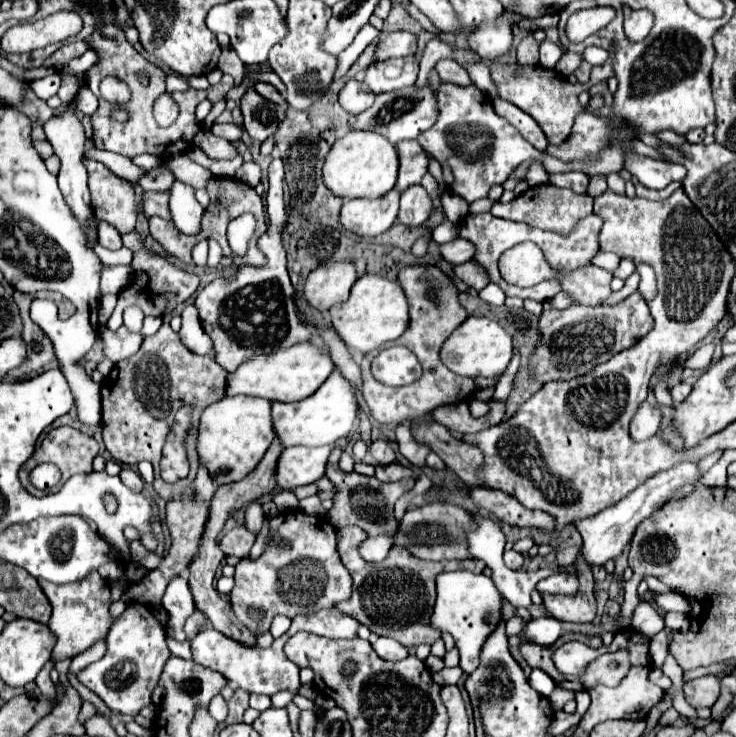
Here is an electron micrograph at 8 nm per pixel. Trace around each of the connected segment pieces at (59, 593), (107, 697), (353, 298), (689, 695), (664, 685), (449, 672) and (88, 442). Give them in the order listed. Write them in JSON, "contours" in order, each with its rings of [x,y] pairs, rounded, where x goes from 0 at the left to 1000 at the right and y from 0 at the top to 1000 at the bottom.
{"contours":[[[[125,775],[114,788],[101,788],[92,794],[71,794],[68,788],[52,788],[57,802],[63,805],[71,821],[71,837],[65,851],[79,864],[76,878],[71,881],[71,894],[82,897],[90,891],[103,891],[106,886],[117,883],[125,872],[139,867],[149,853],[149,794]]],[[[179,815],[147,859],[144,889],[136,897],[114,905],[106,913],[106,921],[111,929],[128,938],[149,962],[185,973],[193,959],[207,954],[207,935],[212,932],[228,891],[231,881],[226,875],[223,848],[212,843],[212,834],[201,821]]],[[[495,373],[478,387],[476,406],[448,419],[448,441],[484,479],[495,482],[514,474],[516,468],[541,460],[554,444],[554,411],[549,395],[541,381],[527,381],[516,373]]],[[[970,916],[943,921],[929,929],[929,948],[943,959],[967,959],[978,943],[978,924]]],[[[887,905],[883,909],[882,923],[898,932],[902,938],[908,936],[913,931],[912,923],[902,916],[901,910],[893,905]]],[[[603,905],[601,910],[595,910],[595,913],[590,913],[587,910],[587,921],[595,927],[595,929],[617,929],[617,927],[622,927],[622,921],[628,919],[628,908],[625,905],[617,905],[617,908],[609,908],[609,905]]],[[[79,579],[79,582],[71,582],[60,593],[57,604],[46,612],[45,617],[30,632],[26,639],[26,650],[38,669],[46,669],[46,661],[41,658],[39,651],[41,639],[52,630],[73,628],[84,639],[84,650],[73,661],[73,666],[79,666],[90,655],[90,650],[98,647],[101,642],[120,642],[120,639],[125,639],[125,627],[130,617],[133,617],[133,598],[128,598],[128,593],[122,593],[122,590],[117,590],[117,588],[106,585],[106,582],[98,582],[98,579]]]]}

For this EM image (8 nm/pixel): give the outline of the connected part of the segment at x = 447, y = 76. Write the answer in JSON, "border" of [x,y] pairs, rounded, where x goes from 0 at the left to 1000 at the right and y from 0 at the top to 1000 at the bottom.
{"border":[[[601,80],[592,85],[592,96],[598,102],[601,110],[609,110],[609,113],[620,113],[620,115],[639,115],[639,104],[633,99],[630,91],[625,91],[620,83],[614,80]]]}

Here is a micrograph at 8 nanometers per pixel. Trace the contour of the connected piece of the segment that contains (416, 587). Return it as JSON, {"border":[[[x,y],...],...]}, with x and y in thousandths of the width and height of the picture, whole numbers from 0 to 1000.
{"border":[[[467,715],[459,720],[459,750],[467,769],[481,786],[478,813],[459,821],[459,829],[481,837],[497,848],[505,859],[538,867],[549,878],[582,872],[598,867],[598,859],[584,851],[584,834],[592,815],[592,780],[601,775],[636,772],[641,777],[655,777],[660,769],[658,761],[571,761],[560,756],[552,745],[535,739],[527,756],[516,764],[497,764],[486,753],[486,739],[500,726],[489,715]]]}

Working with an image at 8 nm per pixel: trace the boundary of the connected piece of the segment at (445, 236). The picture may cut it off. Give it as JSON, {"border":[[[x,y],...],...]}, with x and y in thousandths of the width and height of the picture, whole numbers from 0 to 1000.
{"border":[[[603,300],[601,305],[595,305],[590,313],[587,313],[587,324],[592,327],[592,330],[606,330],[606,327],[614,327],[614,324],[620,324],[622,322],[622,308],[617,305],[617,303],[611,303],[611,300]]]}

